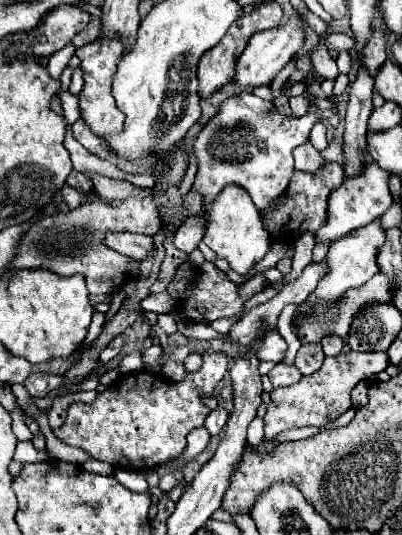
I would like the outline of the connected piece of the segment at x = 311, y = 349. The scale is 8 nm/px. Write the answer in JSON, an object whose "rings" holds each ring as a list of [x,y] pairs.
{"rings":[[[304,343],[296,355],[296,369],[302,375],[312,375],[314,371],[318,371],[322,367],[324,361],[324,353],[322,353],[322,345],[310,345]]]}

